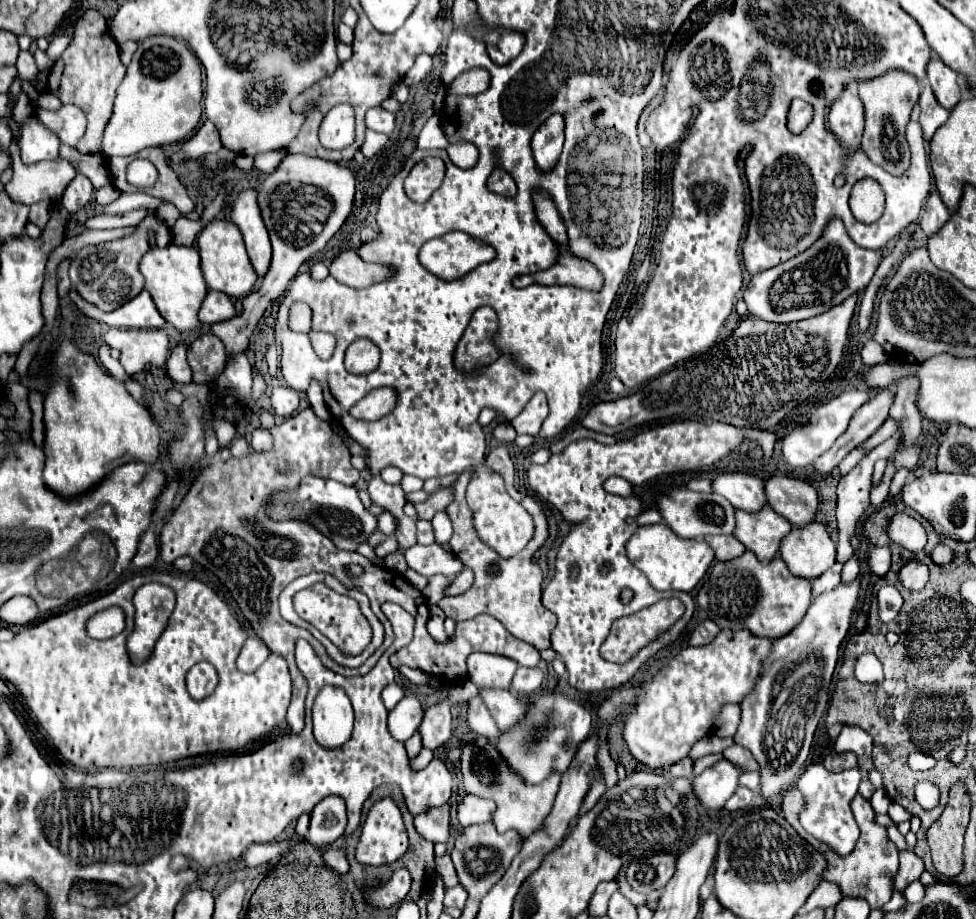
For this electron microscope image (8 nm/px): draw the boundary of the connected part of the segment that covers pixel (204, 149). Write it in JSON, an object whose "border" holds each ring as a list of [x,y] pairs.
{"border":[[[207,120],[207,122],[195,132],[195,136],[191,136],[191,138],[181,146],[181,154],[187,156],[189,160],[195,160],[195,158],[201,158],[201,156],[205,156],[205,154],[219,152],[221,148],[223,148],[223,144],[221,144],[219,132],[217,132],[215,124]]]}

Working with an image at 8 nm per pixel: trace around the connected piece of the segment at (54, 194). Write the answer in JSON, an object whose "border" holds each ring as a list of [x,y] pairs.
{"border":[[[12,140],[9,146],[12,157],[13,178],[5,184],[5,192],[13,202],[19,204],[37,204],[41,200],[61,200],[65,186],[75,178],[75,168],[63,160],[23,164],[20,158],[19,146]]]}

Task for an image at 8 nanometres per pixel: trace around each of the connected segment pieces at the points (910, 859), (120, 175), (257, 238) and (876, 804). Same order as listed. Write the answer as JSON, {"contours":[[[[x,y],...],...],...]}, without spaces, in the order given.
{"contours":[[[[901,852],[901,866],[895,882],[901,882],[901,886],[907,886],[907,882],[919,880],[923,872],[925,872],[925,866],[921,858],[917,858],[913,852]]],[[[119,156],[107,160],[107,166],[109,166],[111,174],[113,174],[113,184],[115,184],[121,192],[135,192],[135,190],[137,190],[137,188],[133,188],[133,186],[129,186],[127,180],[125,180],[125,168],[127,168],[127,162],[131,162],[131,160],[133,160],[133,158],[119,158]]],[[[247,188],[237,196],[237,200],[233,202],[231,220],[245,238],[245,246],[247,246],[247,252],[249,252],[255,272],[259,276],[263,276],[269,268],[271,244],[269,244],[269,234],[263,224],[263,218],[259,214],[255,188]]],[[[877,790],[873,794],[873,798],[871,798],[871,804],[873,804],[873,808],[875,808],[877,814],[887,814],[887,806],[891,804],[891,800],[887,798],[885,790]]]]}

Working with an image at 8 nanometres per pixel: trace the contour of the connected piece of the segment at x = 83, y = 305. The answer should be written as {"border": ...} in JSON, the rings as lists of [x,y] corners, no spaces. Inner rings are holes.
{"border":[[[143,290],[131,302],[123,304],[121,308],[117,308],[109,314],[97,310],[93,304],[85,302],[77,292],[71,292],[71,300],[81,308],[83,314],[87,314],[99,322],[105,322],[109,326],[115,326],[115,328],[161,328],[165,324],[163,316],[155,308],[147,290]]]}

